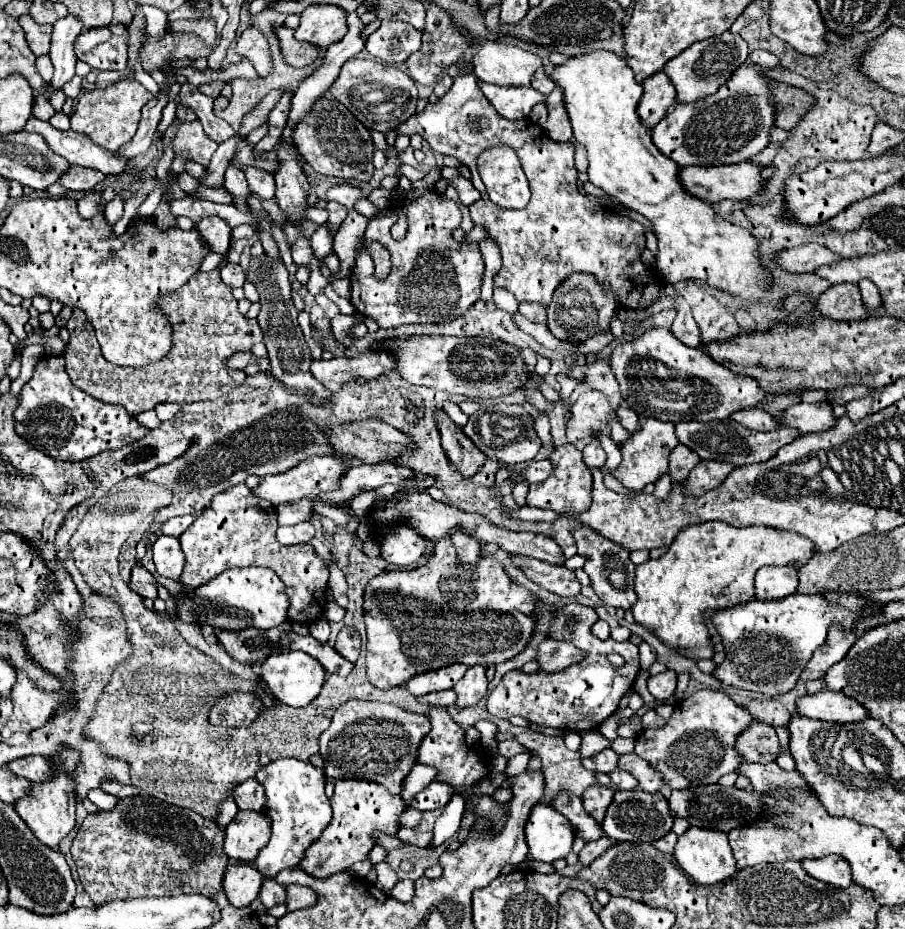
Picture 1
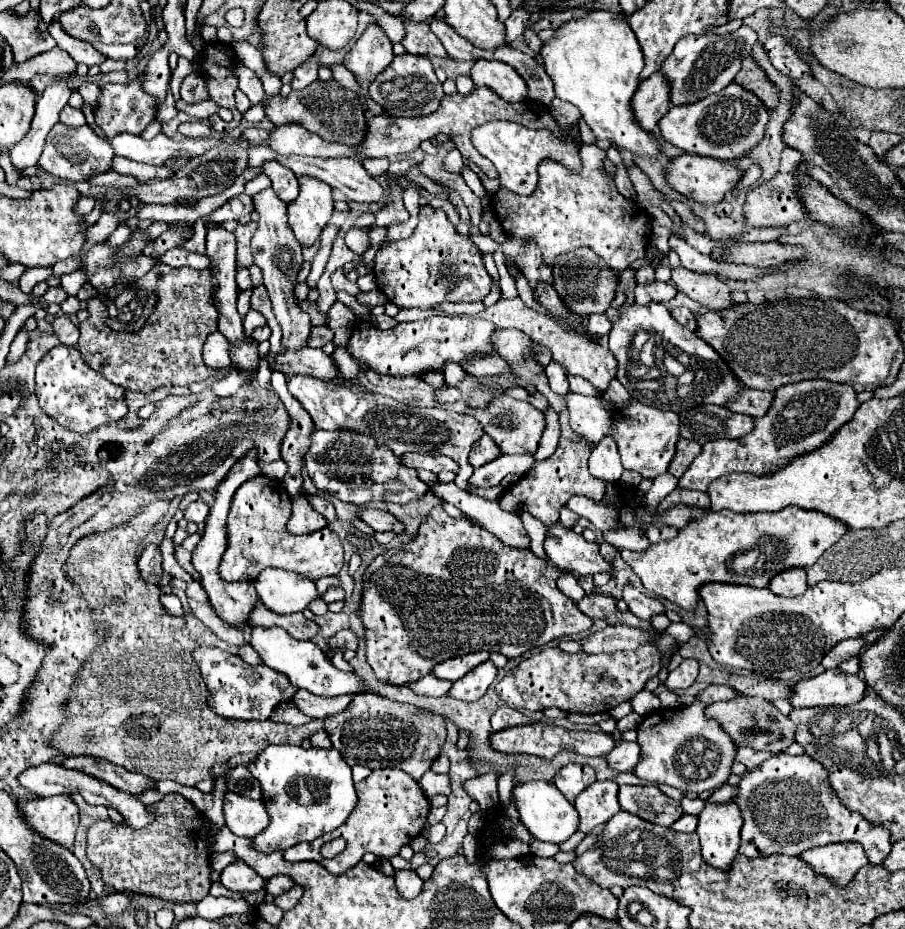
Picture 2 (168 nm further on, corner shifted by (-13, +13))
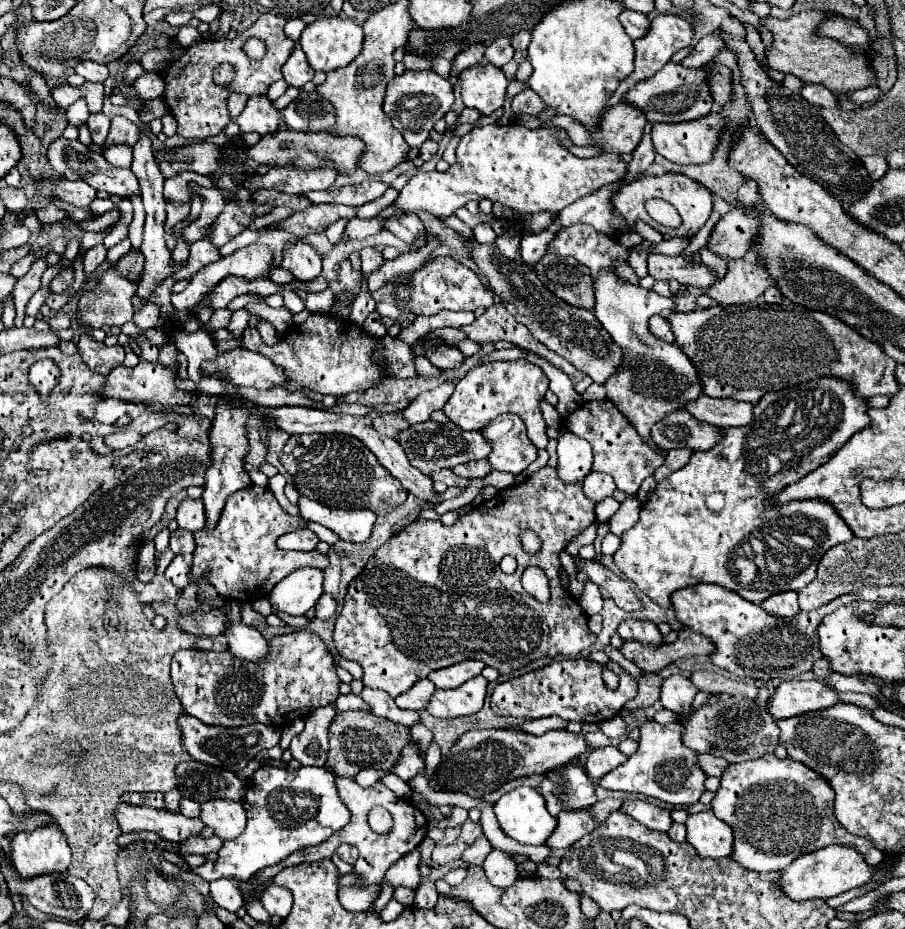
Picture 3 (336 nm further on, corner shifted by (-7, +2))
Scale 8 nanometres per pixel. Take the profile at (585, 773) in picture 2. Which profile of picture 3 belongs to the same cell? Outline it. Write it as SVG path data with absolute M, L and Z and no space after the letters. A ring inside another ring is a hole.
M566 765L550 771L538 791L546 799L546 809L556 817L560 811L584 809L596 803L592 781L578 765Z

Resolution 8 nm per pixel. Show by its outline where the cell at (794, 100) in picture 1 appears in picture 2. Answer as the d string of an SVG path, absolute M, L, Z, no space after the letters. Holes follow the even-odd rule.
M750 56L742 60L742 68L736 74L734 82L742 84L744 90L756 94L766 104L766 108L774 108L774 104L778 104L778 90L776 90L776 86L772 86L768 82L768 78L760 70L760 66Z

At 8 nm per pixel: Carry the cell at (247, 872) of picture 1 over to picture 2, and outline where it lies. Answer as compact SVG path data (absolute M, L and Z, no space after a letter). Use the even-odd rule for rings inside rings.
M242 860L226 866L220 874L220 884L232 892L258 892L264 886L264 878L260 878L250 866L242 864Z

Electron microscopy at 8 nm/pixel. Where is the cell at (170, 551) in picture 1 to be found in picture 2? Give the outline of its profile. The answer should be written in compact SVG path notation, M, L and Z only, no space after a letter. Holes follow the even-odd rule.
M180 520L180 522L178 522L176 536L174 536L174 544L182 544L192 532L198 532L198 524L188 522L188 520Z

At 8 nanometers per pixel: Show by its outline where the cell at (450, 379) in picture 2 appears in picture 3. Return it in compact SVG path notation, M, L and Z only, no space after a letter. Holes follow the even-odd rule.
M420 355L418 359L416 359L416 369L418 369L418 373L420 375L424 375L424 377L438 377L442 371L438 369L438 367L434 367L424 355Z

